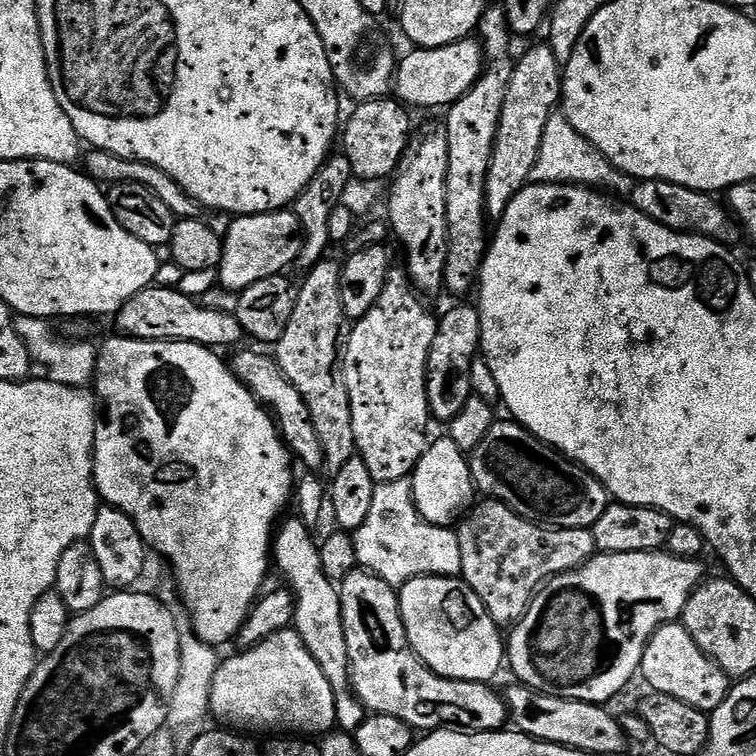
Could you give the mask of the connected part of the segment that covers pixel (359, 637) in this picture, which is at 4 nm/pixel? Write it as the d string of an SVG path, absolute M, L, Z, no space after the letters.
M363 570L346 574L346 578L339 581L338 587L342 602L342 626L346 630L346 646L350 650L352 663L352 691L356 693L357 701L368 707L369 713L394 714L394 718L402 718L402 722L414 730L467 730L496 734L509 723L505 697L501 693L499 696L492 686L478 680L448 680L430 671L416 657L416 652L408 644L397 589L391 588L372 572Z

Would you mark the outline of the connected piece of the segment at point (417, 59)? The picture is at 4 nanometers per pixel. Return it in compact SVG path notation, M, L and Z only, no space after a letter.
M476 38L450 42L437 48L413 47L411 51L409 56L399 57L394 73L394 96L412 110L447 109L455 100L462 98L462 94L466 94L466 90L470 90L484 73L486 57Z

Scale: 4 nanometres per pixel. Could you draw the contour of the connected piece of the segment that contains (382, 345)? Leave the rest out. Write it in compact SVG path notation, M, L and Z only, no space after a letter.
M389 271L388 281L382 286L382 294L378 294L374 306L370 306L367 314L351 325L348 343L342 353L342 375L350 394L356 451L366 462L366 470L370 470L377 484L409 479L430 445L426 382L428 355L438 320L435 315L432 317L431 310L424 305L425 297L412 285L407 271L399 271Z

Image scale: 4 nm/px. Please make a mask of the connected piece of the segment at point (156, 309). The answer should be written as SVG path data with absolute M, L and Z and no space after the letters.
M149 286L138 290L128 299L114 320L121 333L133 336L135 340L177 340L200 344L204 348L221 350L245 339L242 326L238 318L231 311L223 312L220 308L207 308L196 300L191 300L184 292L176 288L156 288Z

